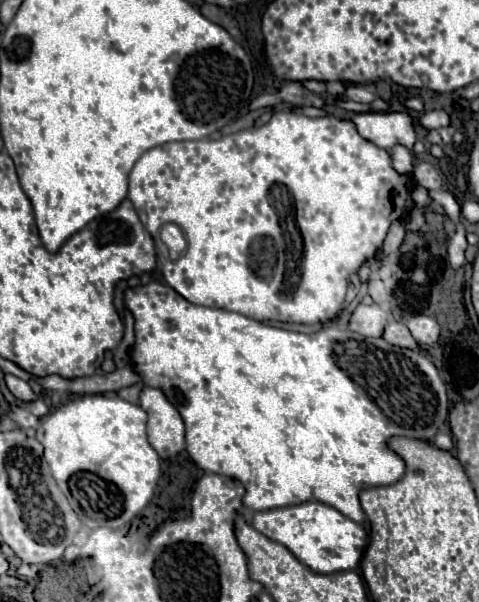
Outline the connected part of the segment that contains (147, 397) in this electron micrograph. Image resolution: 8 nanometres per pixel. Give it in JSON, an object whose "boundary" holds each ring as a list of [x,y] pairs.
{"boundary":[[[144,386],[140,406],[148,414],[148,440],[162,458],[176,456],[184,448],[184,422],[160,388]]]}

